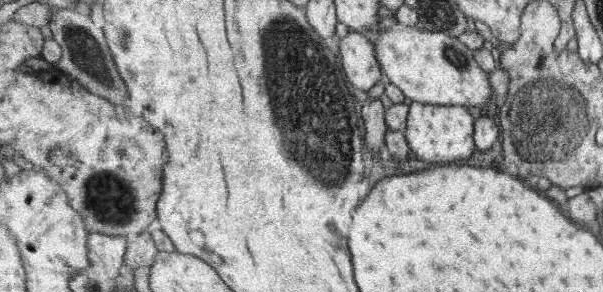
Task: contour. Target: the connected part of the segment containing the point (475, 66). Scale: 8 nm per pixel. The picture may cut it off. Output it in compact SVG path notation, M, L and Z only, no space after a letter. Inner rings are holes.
M396 23L390 28L372 29L366 35L376 44L377 62L381 65L384 77L398 86L412 102L442 106L478 106L481 110L494 95L494 86L490 84L490 73L475 60L475 52L456 37L447 36L446 32L434 32L419 26Z

